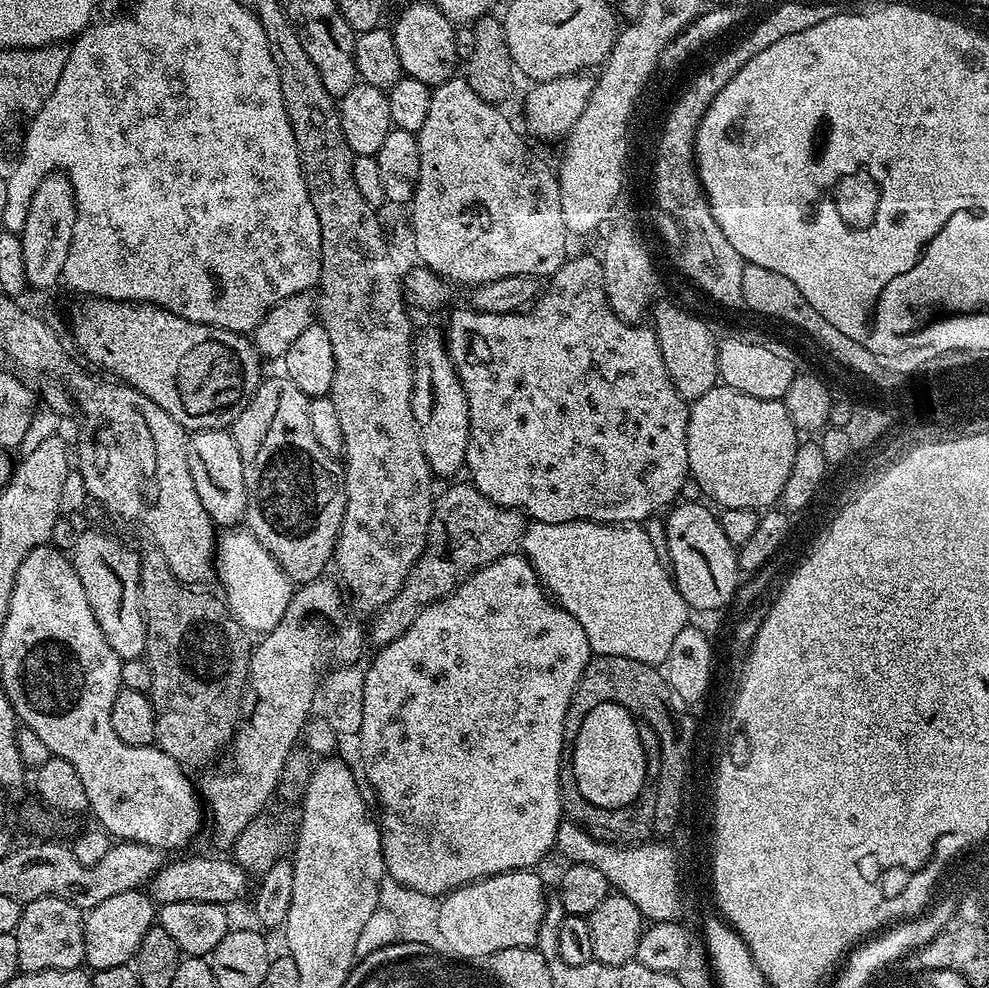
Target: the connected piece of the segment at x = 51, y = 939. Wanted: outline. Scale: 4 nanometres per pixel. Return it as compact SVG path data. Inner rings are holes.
M43 896L27 901L20 909L15 931L21 972L81 967L84 964L84 917L81 908L57 896Z

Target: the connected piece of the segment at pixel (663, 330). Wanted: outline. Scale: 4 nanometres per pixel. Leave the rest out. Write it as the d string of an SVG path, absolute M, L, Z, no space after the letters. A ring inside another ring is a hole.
M660 298L655 301L654 311L650 316L662 350L662 360L666 362L666 370L670 374L670 382L674 382L674 390L678 390L685 402L702 398L702 394L717 387L720 380L718 336L715 336L711 326L702 317L695 316L694 312L679 303L671 304L670 301Z

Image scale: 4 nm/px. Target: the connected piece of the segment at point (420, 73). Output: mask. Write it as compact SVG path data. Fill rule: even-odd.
M432 3L406 5L390 31L394 46L398 46L398 58L402 61L404 75L418 78L418 82L429 86L441 84L457 75L458 61L454 50L456 28L453 21L448 20L446 14L442 14L442 10L435 8Z

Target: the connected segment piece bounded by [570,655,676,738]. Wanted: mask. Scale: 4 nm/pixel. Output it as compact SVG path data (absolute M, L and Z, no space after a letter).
M593 655L586 670L582 670L582 678L578 678L578 686L570 698L570 709L587 710L599 704L630 706L632 715L652 727L660 738L666 737L667 732L676 728L675 722L672 721L672 687L668 685L663 671L654 664L617 656Z

